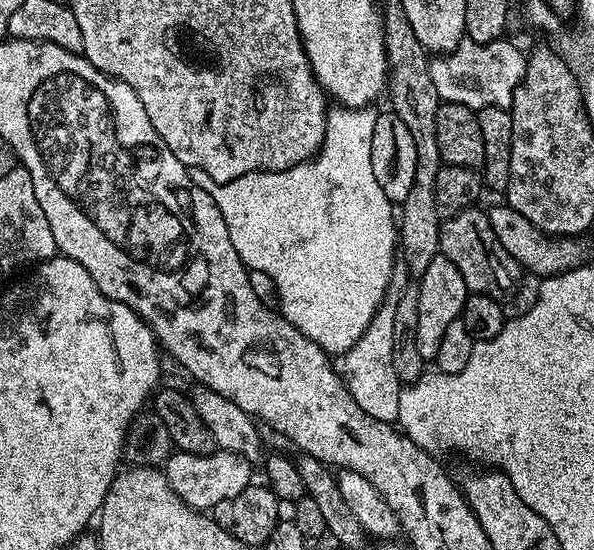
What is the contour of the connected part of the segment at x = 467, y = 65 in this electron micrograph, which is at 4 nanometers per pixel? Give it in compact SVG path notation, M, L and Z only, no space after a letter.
M463 38L456 46L456 50L445 53L441 58L430 61L430 73L432 74L432 86L436 86L436 94L439 101L448 103L462 103L466 107L475 110L496 106L509 109L514 103L514 92L518 89L519 82L526 77L527 53L521 52L514 44L509 44L509 39L493 40L487 44L477 44L468 38Z

